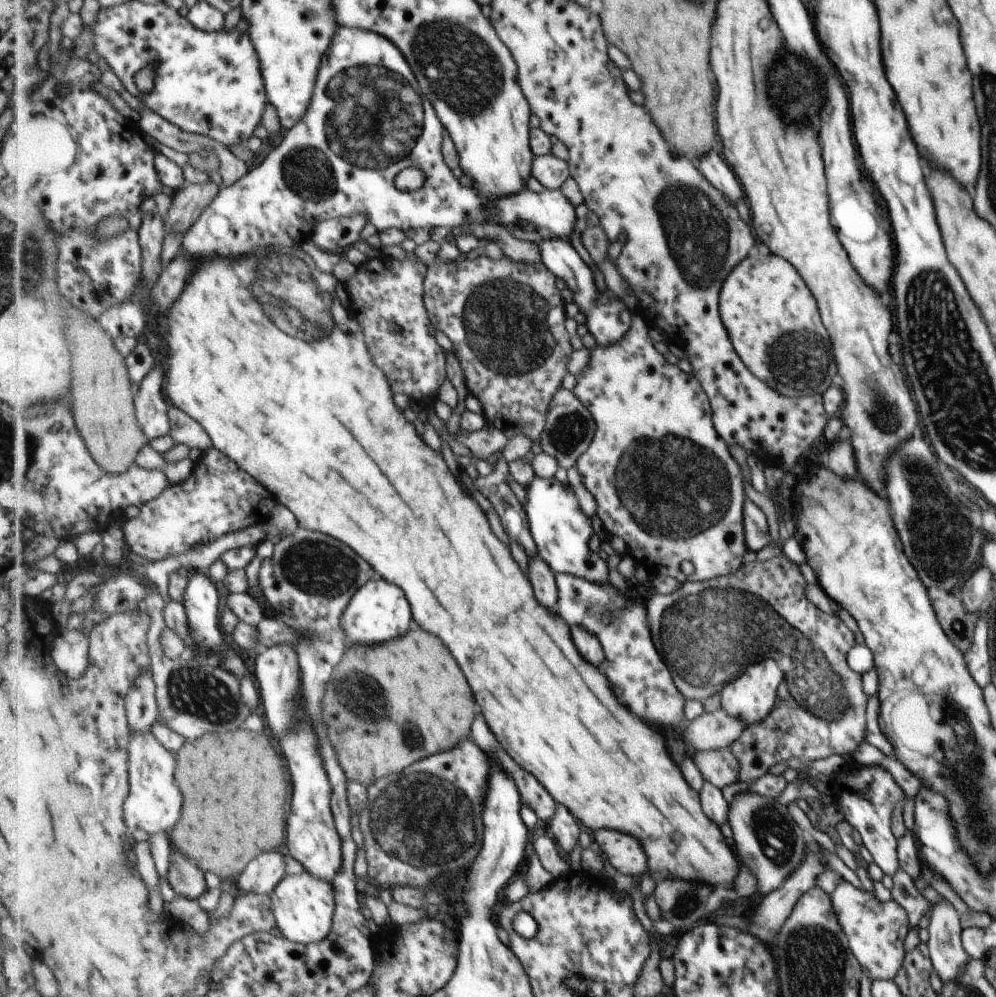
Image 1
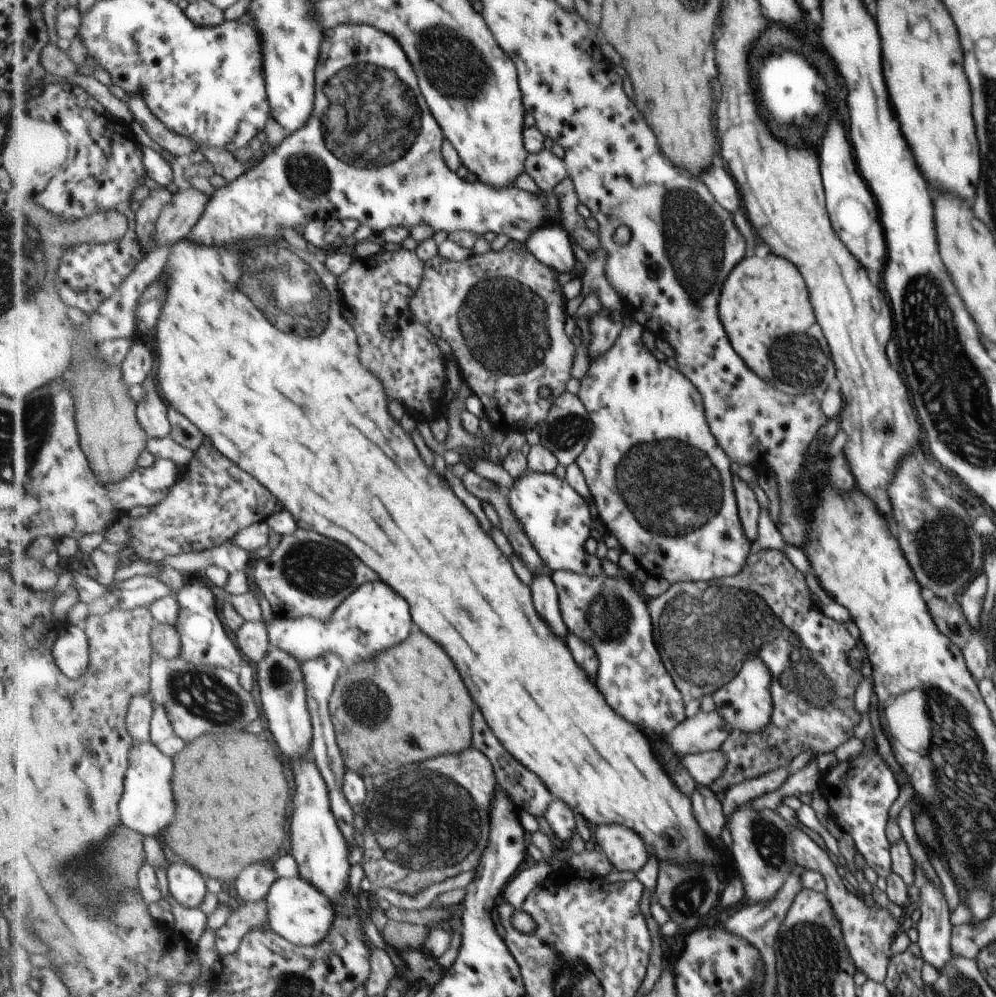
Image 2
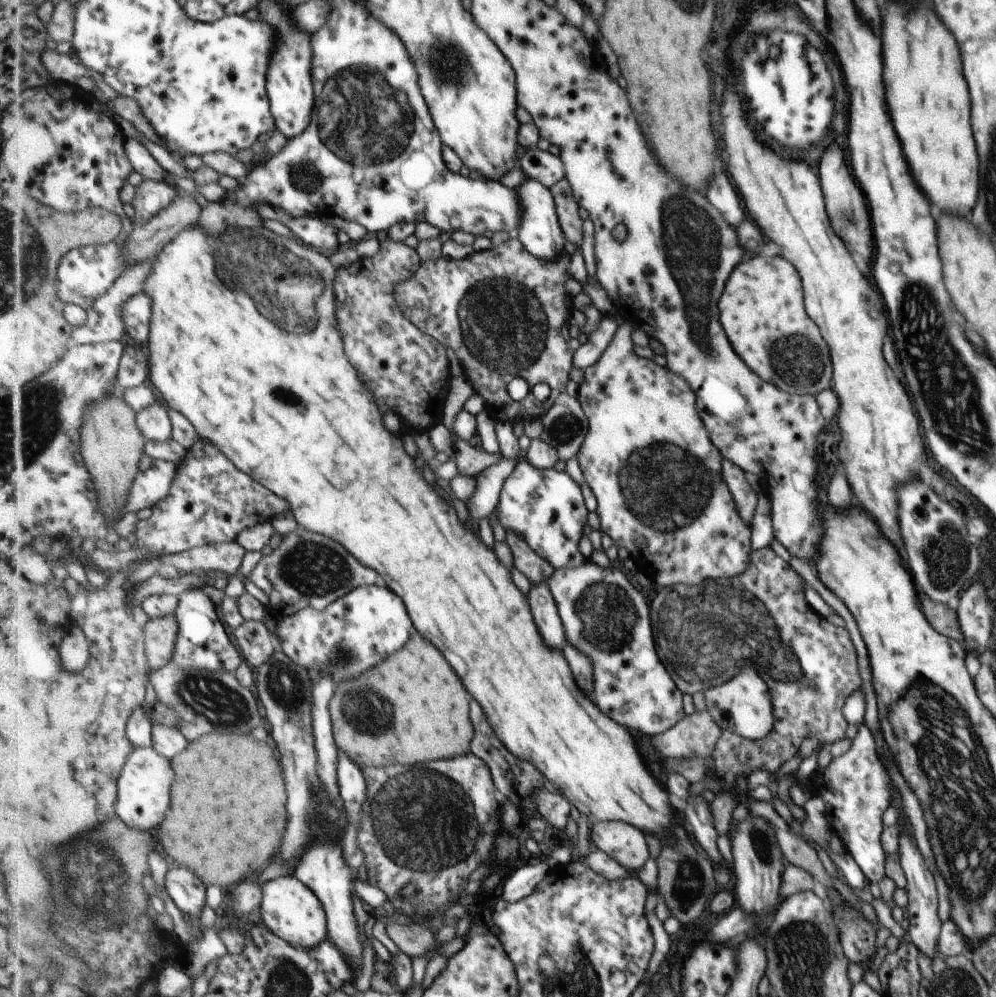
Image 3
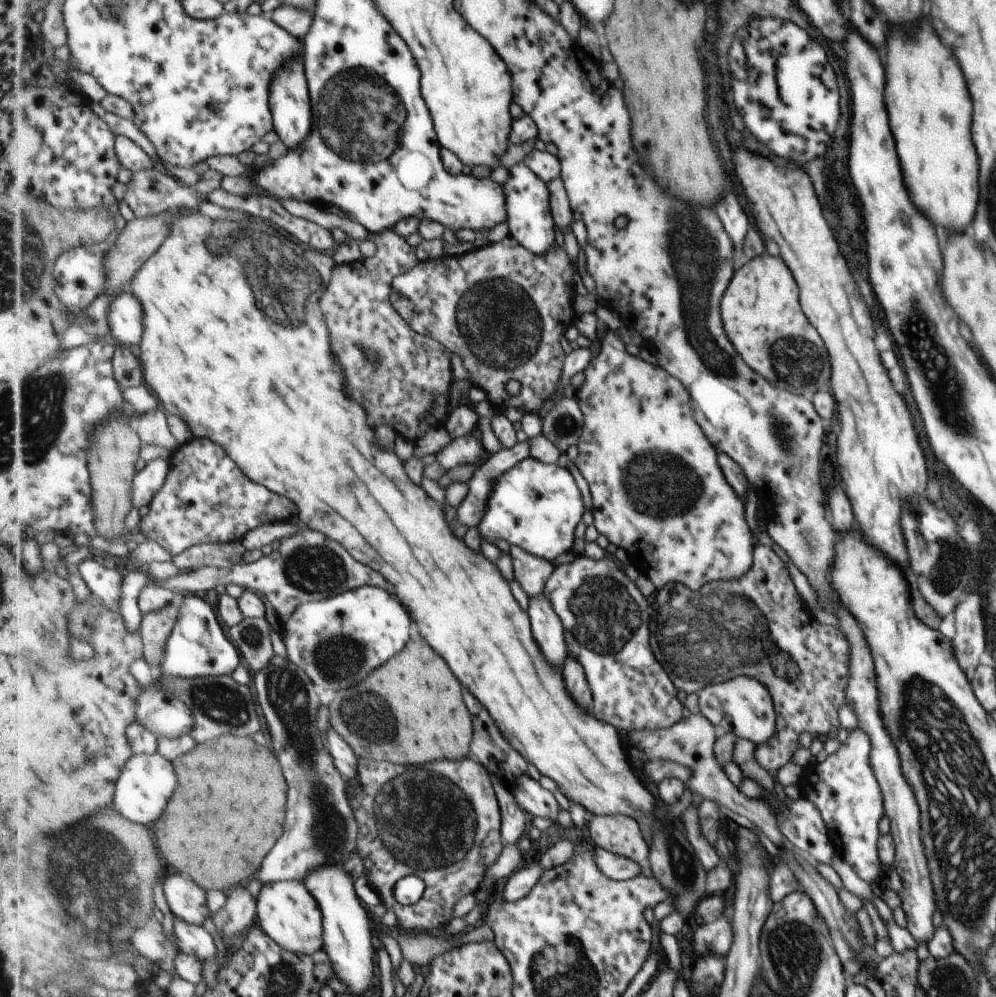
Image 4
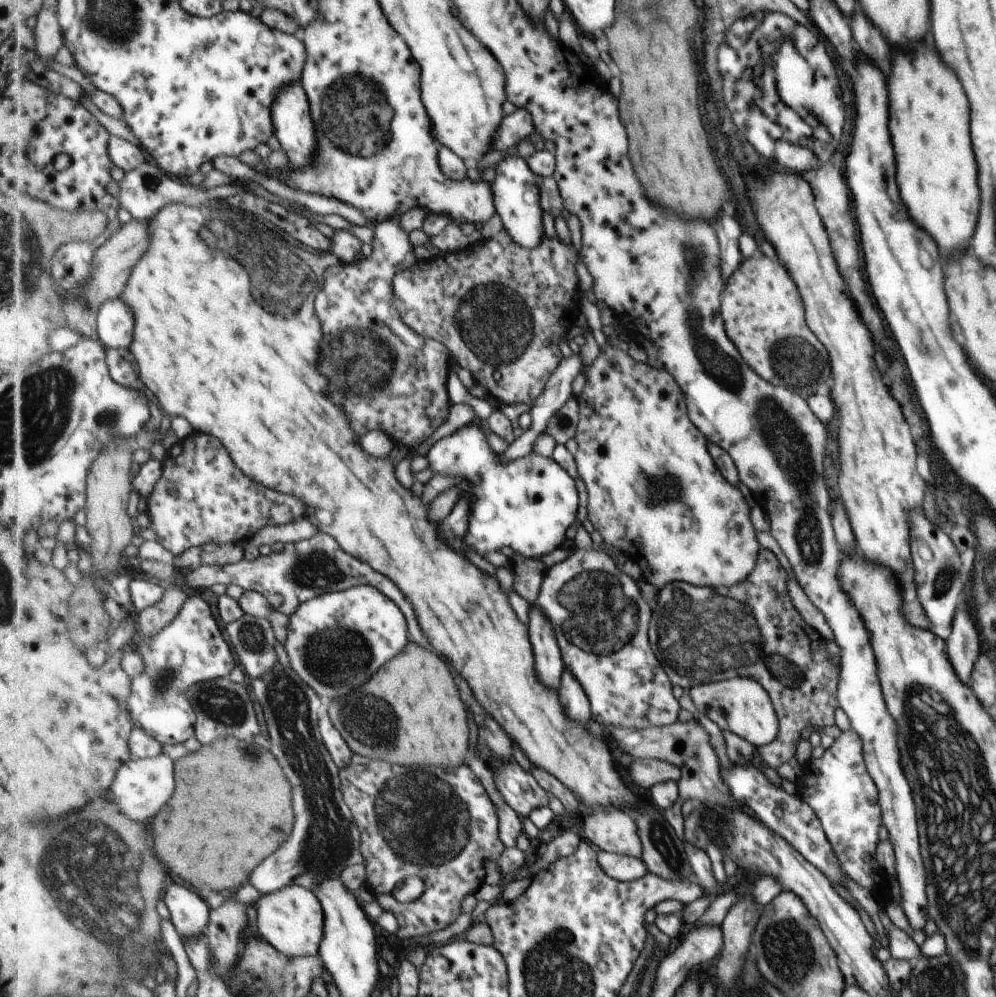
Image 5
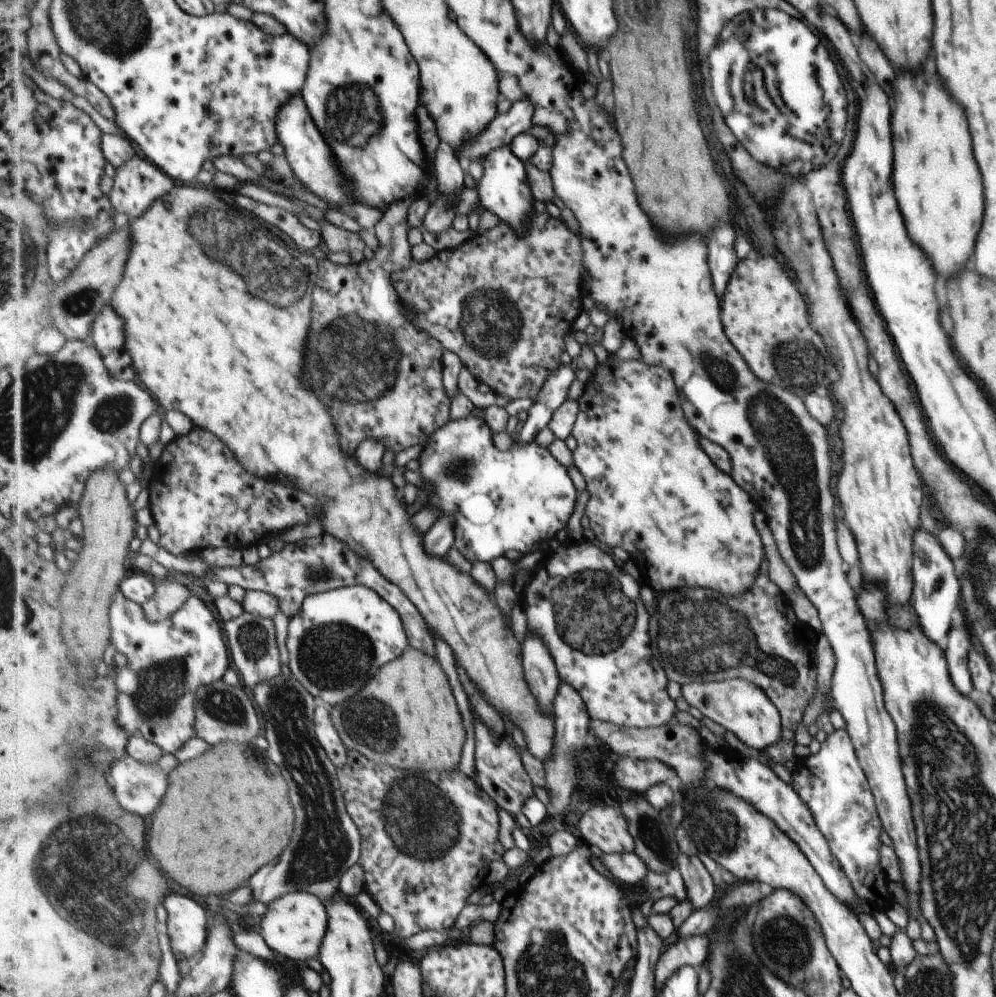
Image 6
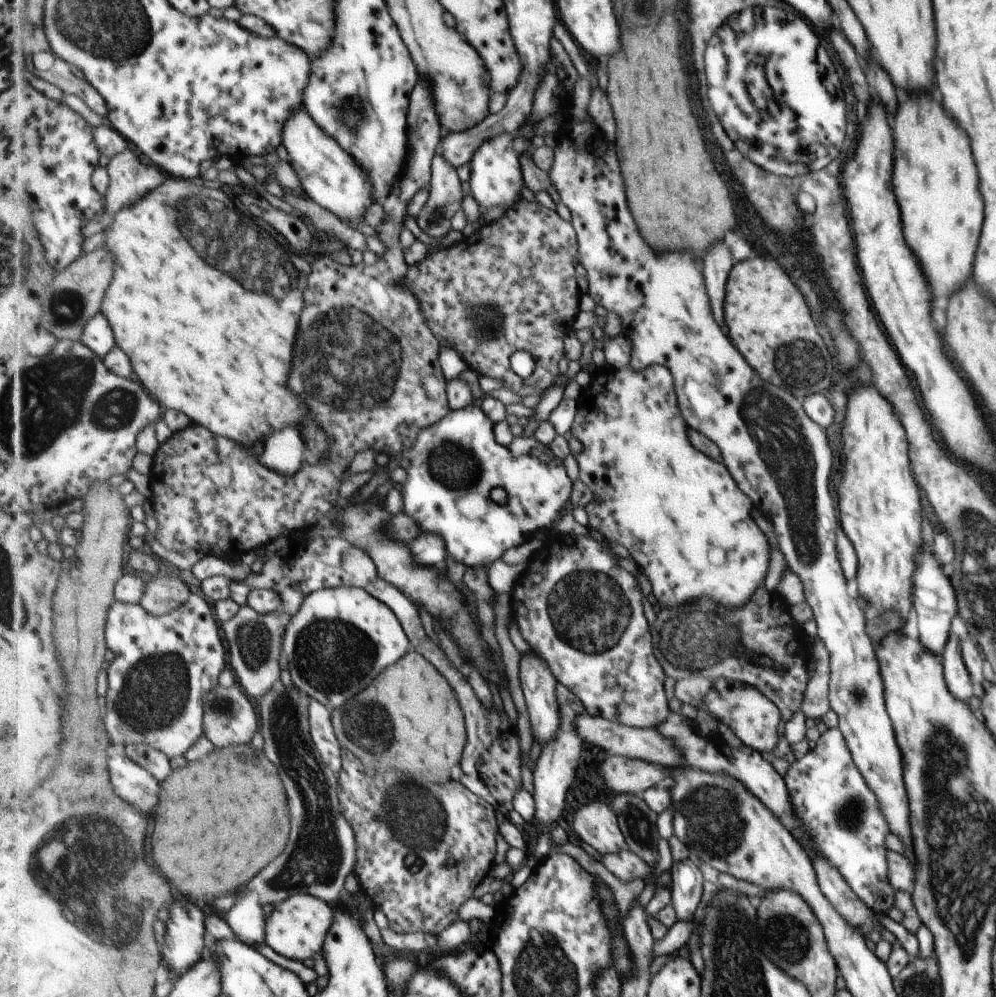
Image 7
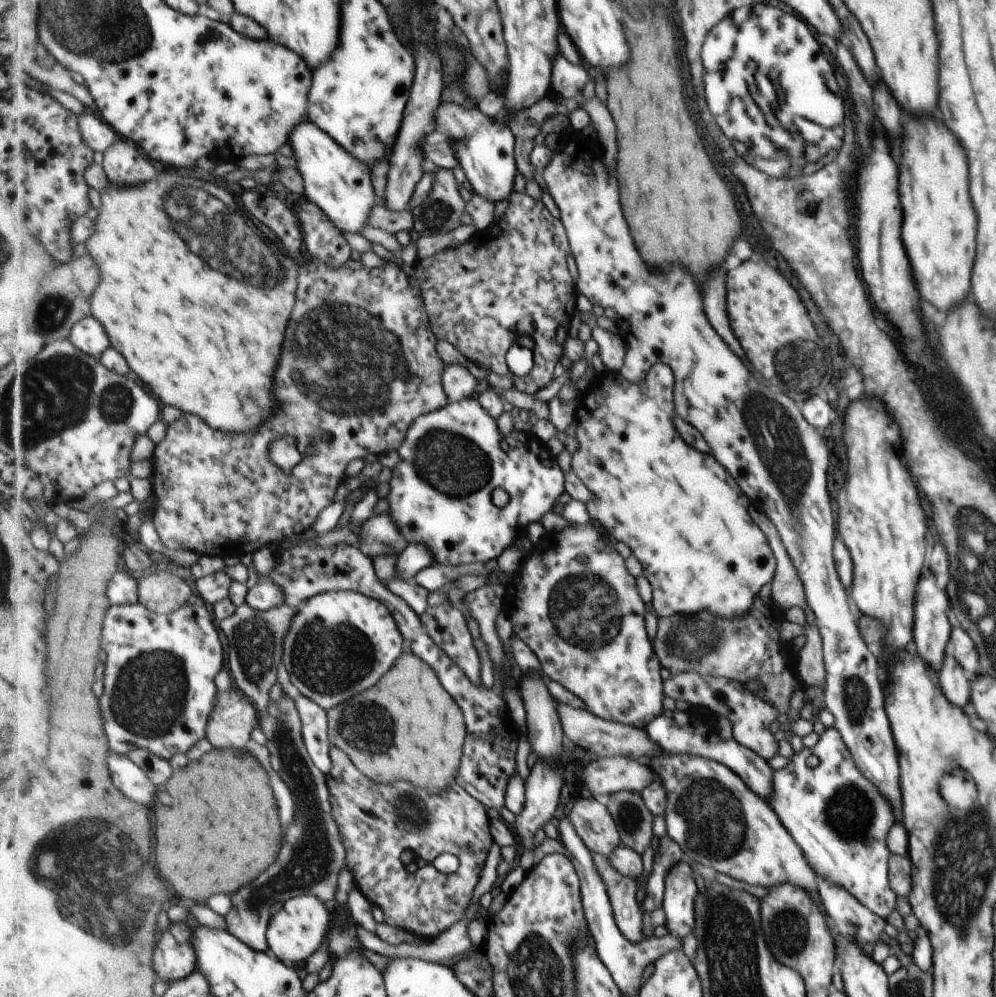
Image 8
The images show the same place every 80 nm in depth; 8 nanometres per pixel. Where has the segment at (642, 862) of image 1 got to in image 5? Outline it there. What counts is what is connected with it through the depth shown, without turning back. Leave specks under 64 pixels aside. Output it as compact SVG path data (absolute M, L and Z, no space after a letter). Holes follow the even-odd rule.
M603 810L584 816L583 834L599 850L642 858L644 844L633 814Z

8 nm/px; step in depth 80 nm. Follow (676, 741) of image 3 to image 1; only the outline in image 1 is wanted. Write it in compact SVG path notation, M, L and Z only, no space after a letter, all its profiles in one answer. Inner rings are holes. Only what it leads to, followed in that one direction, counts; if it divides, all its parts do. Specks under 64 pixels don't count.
M719 708L710 713L702 711L697 718L686 722L685 728L683 740L696 752L729 747L739 738L745 724Z

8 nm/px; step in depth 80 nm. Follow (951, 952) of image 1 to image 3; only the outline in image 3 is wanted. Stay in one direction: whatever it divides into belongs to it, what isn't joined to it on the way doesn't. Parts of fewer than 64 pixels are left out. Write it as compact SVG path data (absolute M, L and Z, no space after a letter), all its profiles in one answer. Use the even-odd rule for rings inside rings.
M899 832L899 864L907 881L904 888L907 891L908 902L905 910L902 912L906 919L907 940L910 940L917 947L918 952L925 954L931 960L939 955L937 952L937 938L939 936L939 926L942 923L937 918L937 892L935 892L935 882L931 878L931 872L927 870L927 864L919 856L913 840L909 836L905 836L903 832Z

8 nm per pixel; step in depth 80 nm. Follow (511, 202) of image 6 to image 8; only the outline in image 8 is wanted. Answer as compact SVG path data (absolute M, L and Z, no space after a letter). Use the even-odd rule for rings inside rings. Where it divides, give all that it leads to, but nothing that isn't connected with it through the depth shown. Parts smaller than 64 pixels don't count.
M443 98L442 105L436 112L436 119L438 129L445 131L456 140L456 153L460 160L460 166L471 184L471 191L492 203L499 202L499 200L508 200L510 194L515 192L513 188L515 188L517 172L521 174L515 156L516 138L511 127L498 123L496 118L486 115L479 108L470 109L458 104L451 104L445 102Z

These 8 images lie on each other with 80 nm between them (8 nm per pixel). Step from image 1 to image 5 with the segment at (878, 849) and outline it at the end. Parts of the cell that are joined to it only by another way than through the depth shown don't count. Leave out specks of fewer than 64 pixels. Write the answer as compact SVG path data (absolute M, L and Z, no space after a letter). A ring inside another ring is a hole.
M850 729L840 732L820 758L808 760L795 785L798 798L817 816L841 871L855 884L877 895L875 878L879 876L879 866L873 850L877 846L877 828L883 820L879 820L879 794L864 764L860 737Z

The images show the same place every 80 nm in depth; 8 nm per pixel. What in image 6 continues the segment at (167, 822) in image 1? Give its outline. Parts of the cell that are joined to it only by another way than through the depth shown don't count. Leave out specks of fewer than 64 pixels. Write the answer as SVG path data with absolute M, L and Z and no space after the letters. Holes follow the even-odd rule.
M165 753L163 758L157 762L157 766L143 764L143 762L134 760L130 755L113 762L108 772L108 782L116 793L116 800L127 812L147 818L159 808L161 800L165 798L165 794L169 790L169 772L175 770L175 766L179 764L175 756L171 753Z

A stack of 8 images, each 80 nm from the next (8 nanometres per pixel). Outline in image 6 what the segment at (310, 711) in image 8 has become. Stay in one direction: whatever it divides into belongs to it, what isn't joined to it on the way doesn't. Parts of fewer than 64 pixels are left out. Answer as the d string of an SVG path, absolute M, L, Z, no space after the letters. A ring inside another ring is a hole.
M317 704L315 708L315 736L325 750L327 758L331 760L337 770L347 765L347 748L341 740L332 720L331 709L323 704Z

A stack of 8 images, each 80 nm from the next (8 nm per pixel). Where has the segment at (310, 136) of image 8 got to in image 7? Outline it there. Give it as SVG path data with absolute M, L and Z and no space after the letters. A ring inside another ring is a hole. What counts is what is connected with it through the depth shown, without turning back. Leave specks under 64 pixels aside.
M305 108L297 111L284 126L284 148L303 183L306 195L333 212L342 221L361 222L365 210L375 202L369 176L355 164L352 156L317 124Z

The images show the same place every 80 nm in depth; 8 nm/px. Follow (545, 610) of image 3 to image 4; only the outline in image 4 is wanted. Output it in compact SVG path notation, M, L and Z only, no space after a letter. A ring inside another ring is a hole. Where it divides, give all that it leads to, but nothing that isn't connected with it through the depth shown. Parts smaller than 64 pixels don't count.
M544 592L535 598L531 597L529 614L533 616L533 632L537 632L537 640L541 640L541 648L545 648L547 660L551 664L563 664L567 658L565 628Z

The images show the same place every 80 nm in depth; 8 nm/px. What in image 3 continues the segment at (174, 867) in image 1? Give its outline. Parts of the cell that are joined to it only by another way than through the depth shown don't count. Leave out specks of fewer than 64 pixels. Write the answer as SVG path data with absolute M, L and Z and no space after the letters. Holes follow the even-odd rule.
M189 868L168 870L165 876L165 888L184 914L199 917L203 912L203 906L207 903L207 888L203 880Z

